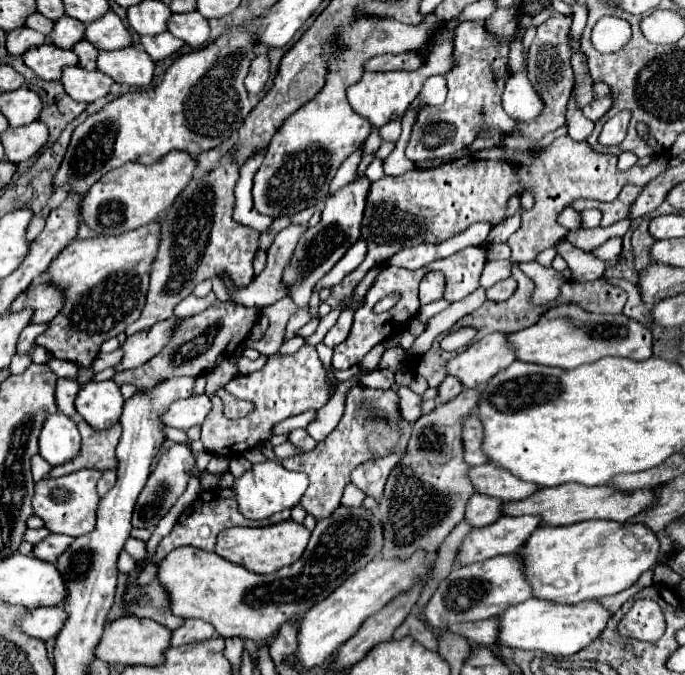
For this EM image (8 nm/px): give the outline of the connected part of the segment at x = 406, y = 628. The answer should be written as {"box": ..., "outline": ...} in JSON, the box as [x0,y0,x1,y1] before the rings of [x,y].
{"box":[394,615,438,651],"outline":[[[408,615],[406,621],[394,631],[394,639],[402,639],[402,637],[412,637],[418,643],[422,643],[426,649],[430,651],[438,651],[438,639],[432,635],[432,631],[414,615]]]}

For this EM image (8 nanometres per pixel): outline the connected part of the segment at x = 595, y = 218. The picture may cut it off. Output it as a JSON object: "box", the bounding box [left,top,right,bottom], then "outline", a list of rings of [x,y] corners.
{"box":[580,209,602,229],"outline":[[[586,209],[586,211],[580,211],[580,219],[582,219],[582,229],[594,229],[600,225],[602,213],[598,209]]]}

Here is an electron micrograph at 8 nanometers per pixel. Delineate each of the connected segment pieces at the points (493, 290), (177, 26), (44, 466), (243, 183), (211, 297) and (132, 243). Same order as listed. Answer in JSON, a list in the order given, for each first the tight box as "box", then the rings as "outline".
[{"box":[486,277,516,303],"outline":[[[508,277],[508,279],[496,283],[494,287],[490,287],[490,289],[486,291],[486,297],[488,297],[490,301],[500,303],[500,301],[506,301],[506,299],[512,295],[512,291],[516,291],[516,281],[514,281],[512,277]]]},{"box":[168,11,210,47],"outline":[[[198,11],[192,13],[174,13],[168,21],[168,31],[182,39],[192,47],[202,47],[210,39],[210,25],[208,19],[202,17]]]},{"box":[32,453,52,481],"outline":[[[38,453],[32,457],[32,477],[34,477],[36,481],[42,479],[42,477],[46,477],[50,469],[52,469],[52,465],[48,465]]]},{"box":[234,151,270,231],"outline":[[[264,151],[254,155],[252,159],[248,159],[242,167],[240,167],[240,177],[238,177],[238,183],[236,183],[236,205],[234,205],[234,219],[240,221],[242,225],[248,225],[248,227],[254,227],[256,231],[266,231],[270,227],[270,219],[260,215],[254,205],[252,205],[252,177],[254,173],[258,171],[258,167],[262,165],[262,157],[264,157]]]},{"box":[174,291,216,317],"outline":[[[211,291],[207,296],[198,298],[194,294],[189,295],[182,303],[174,309],[176,317],[188,317],[188,315],[196,315],[204,309],[208,309],[212,303],[216,302],[215,294]]]},{"box":[36,223,160,385],"outline":[[[148,223],[118,237],[92,237],[84,241],[76,239],[68,243],[48,265],[48,281],[54,287],[60,287],[64,307],[48,323],[48,331],[36,337],[36,343],[46,347],[56,359],[78,363],[80,385],[92,379],[92,361],[100,351],[100,345],[106,339],[126,331],[126,327],[140,317],[148,291],[150,265],[156,257],[158,243],[160,225]]]}]

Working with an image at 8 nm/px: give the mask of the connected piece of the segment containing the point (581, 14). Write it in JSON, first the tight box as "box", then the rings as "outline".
{"box":[570,3,586,41],"outline":[[[576,3],[576,5],[572,7],[572,11],[574,11],[574,23],[572,23],[570,35],[572,35],[574,41],[580,41],[580,39],[582,39],[582,31],[584,31],[584,27],[586,27],[586,9]]]}

